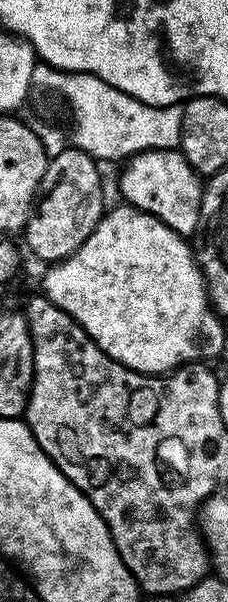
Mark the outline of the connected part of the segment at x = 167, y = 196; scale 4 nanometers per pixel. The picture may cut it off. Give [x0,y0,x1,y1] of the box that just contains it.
[121,150,203,236]

